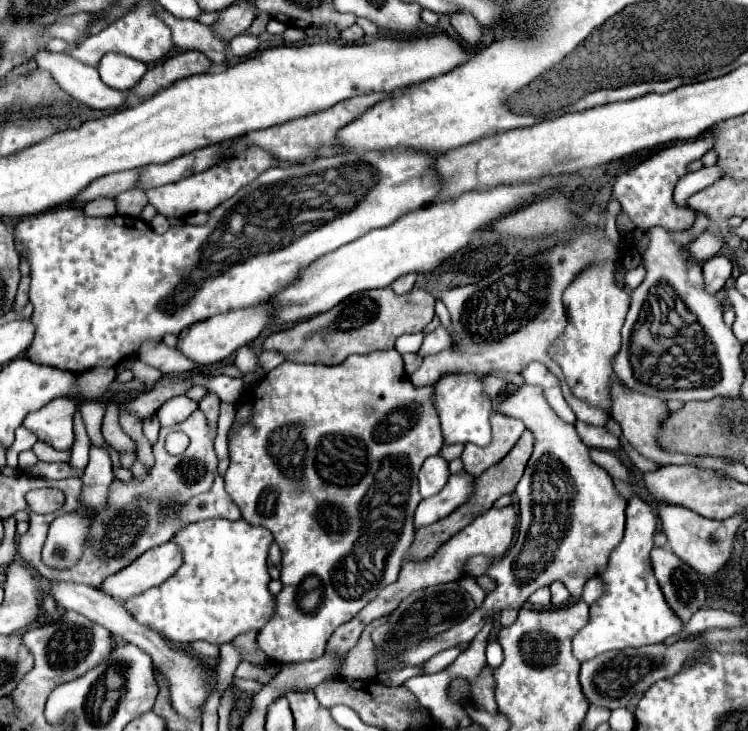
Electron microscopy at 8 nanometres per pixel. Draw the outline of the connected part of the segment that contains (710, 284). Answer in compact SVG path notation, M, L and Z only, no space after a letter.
M716 254L712 258L708 258L704 262L704 282L706 282L706 290L716 294L724 288L726 280L732 274L732 262L724 256L724 254Z

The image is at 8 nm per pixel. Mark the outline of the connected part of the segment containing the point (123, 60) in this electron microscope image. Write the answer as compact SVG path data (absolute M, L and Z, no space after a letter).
M118 52L104 54L98 64L98 72L102 76L102 82L114 90L134 88L142 80L146 70L148 70L148 66L144 62L134 60L126 54L118 54Z

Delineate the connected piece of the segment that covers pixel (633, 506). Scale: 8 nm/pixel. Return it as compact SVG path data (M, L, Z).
M632 496L626 506L626 534L624 540L614 548L610 554L610 564L604 572L600 572L600 578L604 580L604 596L590 606L590 622L584 626L572 640L572 652L580 662L586 662L588 658L594 658L608 650L620 650L620 648L640 648L644 644L656 644L666 640L672 634L678 634L682 630L682 622L678 616L672 616L672 610L664 604L664 594L660 594L660 586L654 578L652 564L650 564L650 550L654 548L654 534L656 534L658 518L650 504L646 504L642 498Z

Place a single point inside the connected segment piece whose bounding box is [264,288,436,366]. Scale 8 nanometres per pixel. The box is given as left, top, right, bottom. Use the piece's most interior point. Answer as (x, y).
(372, 320)

